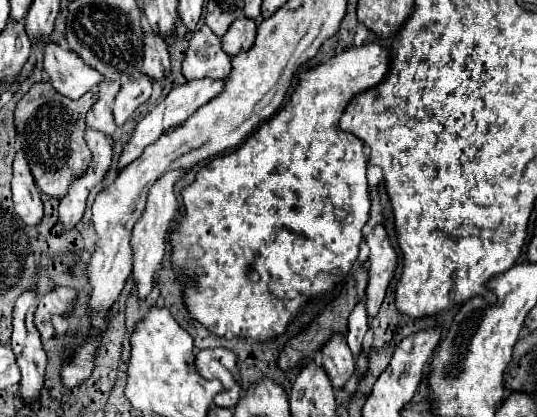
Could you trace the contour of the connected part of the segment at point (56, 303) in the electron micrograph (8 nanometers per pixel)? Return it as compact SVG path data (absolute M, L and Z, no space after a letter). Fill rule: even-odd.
M55 286L51 288L39 302L39 308L35 312L35 324L37 324L37 330L41 334L41 342L45 344L47 340L53 338L55 330L51 326L51 316L53 314L67 314L73 306L73 300L75 300L75 290L73 288L61 288L61 286Z

